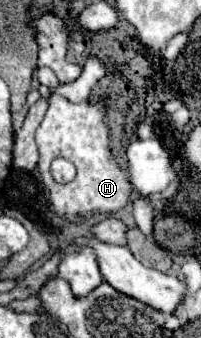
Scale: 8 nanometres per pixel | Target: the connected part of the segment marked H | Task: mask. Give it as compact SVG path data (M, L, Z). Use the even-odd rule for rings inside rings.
M53 93L49 99L49 109L37 129L37 147L39 147L37 167L41 171L45 187L49 189L51 195L49 199L53 207L57 209L59 215L67 217L69 221L85 221L85 217L93 213L115 213L131 201L129 175L111 157L109 129L103 117L105 117L103 103L91 105L83 101L75 105ZM55 157L63 157L77 167L77 177L71 183L59 185L51 179L49 165Z

